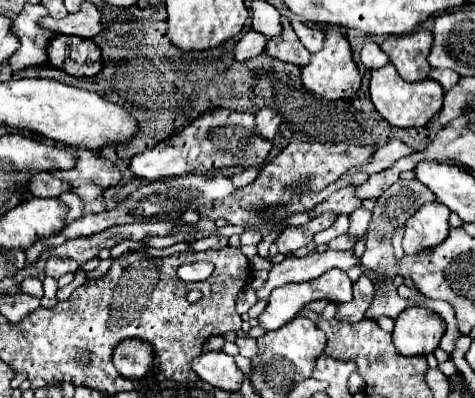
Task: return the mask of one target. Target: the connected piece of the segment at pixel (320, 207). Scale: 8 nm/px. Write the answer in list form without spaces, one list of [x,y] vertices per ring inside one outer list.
[[[348,185],[342,189],[336,189],[334,195],[330,195],[326,201],[314,205],[310,211],[306,211],[310,217],[320,217],[324,213],[334,213],[334,215],[350,215],[352,211],[356,211],[362,201],[356,197],[354,193],[356,185]]]

